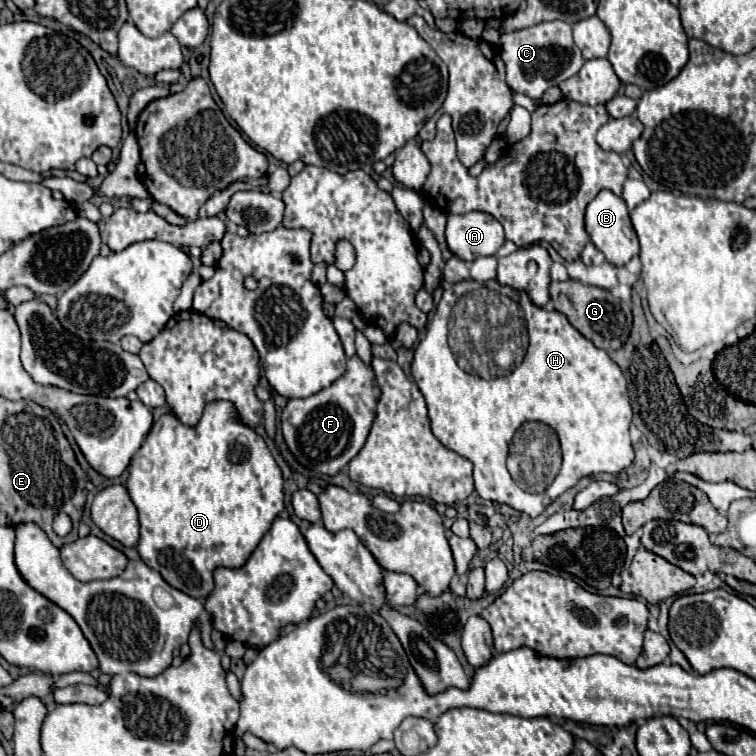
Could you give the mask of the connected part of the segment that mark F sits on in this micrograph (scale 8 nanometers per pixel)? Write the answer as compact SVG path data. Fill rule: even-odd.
M358 355L348 359L346 373L330 387L304 399L290 399L282 411L282 433L294 457L320 475L336 475L366 443L368 431L376 417L380 387L374 369Z

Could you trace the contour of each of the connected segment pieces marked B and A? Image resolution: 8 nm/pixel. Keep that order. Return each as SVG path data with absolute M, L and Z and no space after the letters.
M602 189L586 207L586 231L592 239L592 243L596 245L596 249L600 249L606 255L606 261L622 267L626 265L634 255L638 255L640 247L638 247L638 237L636 231L630 223L630 215L628 215L628 207L624 203L622 197L614 195L610 189Z
M472 211L466 215L452 215L452 213L448 215L446 221L448 249L464 261L496 255L504 242L502 225L488 213Z

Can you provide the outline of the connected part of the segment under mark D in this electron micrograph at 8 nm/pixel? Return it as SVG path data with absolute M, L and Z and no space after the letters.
M212 401L206 405L202 419L198 421L196 427L188 427L182 425L178 421L178 417L174 417L172 411L164 413L158 421L154 421L146 441L142 443L142 447L138 449L138 453L132 457L130 467L128 467L128 481L126 481L126 489L138 509L140 515L140 541L138 541L138 553L142 557L142 561L146 565L150 565L154 571L158 571L172 587L196 597L196 599L206 599L212 589L214 589L214 579L212 579L212 571L216 567L242 567L246 563L246 559L250 557L250 553L256 549L256 545L260 543L262 535L270 529L274 517L284 509L284 493L282 493L282 471L276 465L270 449L266 447L264 439L250 429L250 425L242 425L242 421L238 421L238 411L234 409L234 405L230 405L230 401Z

